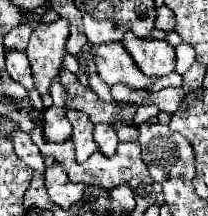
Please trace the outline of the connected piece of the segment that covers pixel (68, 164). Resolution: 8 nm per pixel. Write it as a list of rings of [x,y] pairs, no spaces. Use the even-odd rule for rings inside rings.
[[[34,128],[32,134],[30,134],[30,138],[32,138],[34,144],[40,148],[40,152],[42,152],[44,158],[50,158],[50,156],[52,156],[52,158],[56,158],[56,160],[62,164],[62,168],[66,170],[66,174],[70,176],[72,182],[82,182],[82,184],[86,184],[86,186],[102,186],[102,188],[106,188],[106,190],[112,190],[112,188],[122,186],[122,184],[126,184],[126,186],[130,186],[132,190],[136,190],[140,184],[150,182],[150,172],[148,172],[146,164],[144,164],[142,158],[140,158],[140,144],[138,144],[138,142],[120,142],[114,158],[106,158],[104,154],[94,152],[84,164],[76,164],[76,160],[74,160],[74,144],[72,144],[72,142],[48,144],[48,142],[44,142],[44,138],[42,138],[42,128]]]

